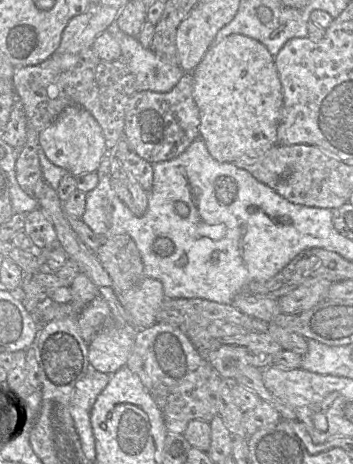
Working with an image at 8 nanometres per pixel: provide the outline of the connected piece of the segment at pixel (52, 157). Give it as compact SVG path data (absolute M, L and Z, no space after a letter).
M78 105L63 109L53 123L39 133L38 143L50 162L73 176L96 172L107 152L101 126L89 111Z

